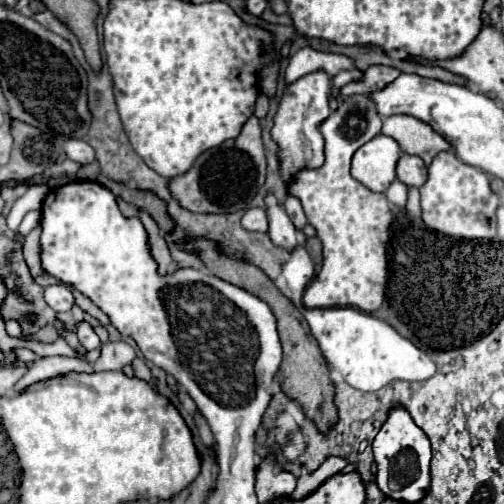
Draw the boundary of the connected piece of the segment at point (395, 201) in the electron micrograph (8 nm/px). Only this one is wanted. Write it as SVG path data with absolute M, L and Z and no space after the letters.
M396 179L396 181L388 187L386 197L388 197L388 201L390 201L392 205L396 205L396 207L400 207L400 209L404 209L406 199L408 199L408 187L406 187L402 181L398 181L398 179Z

